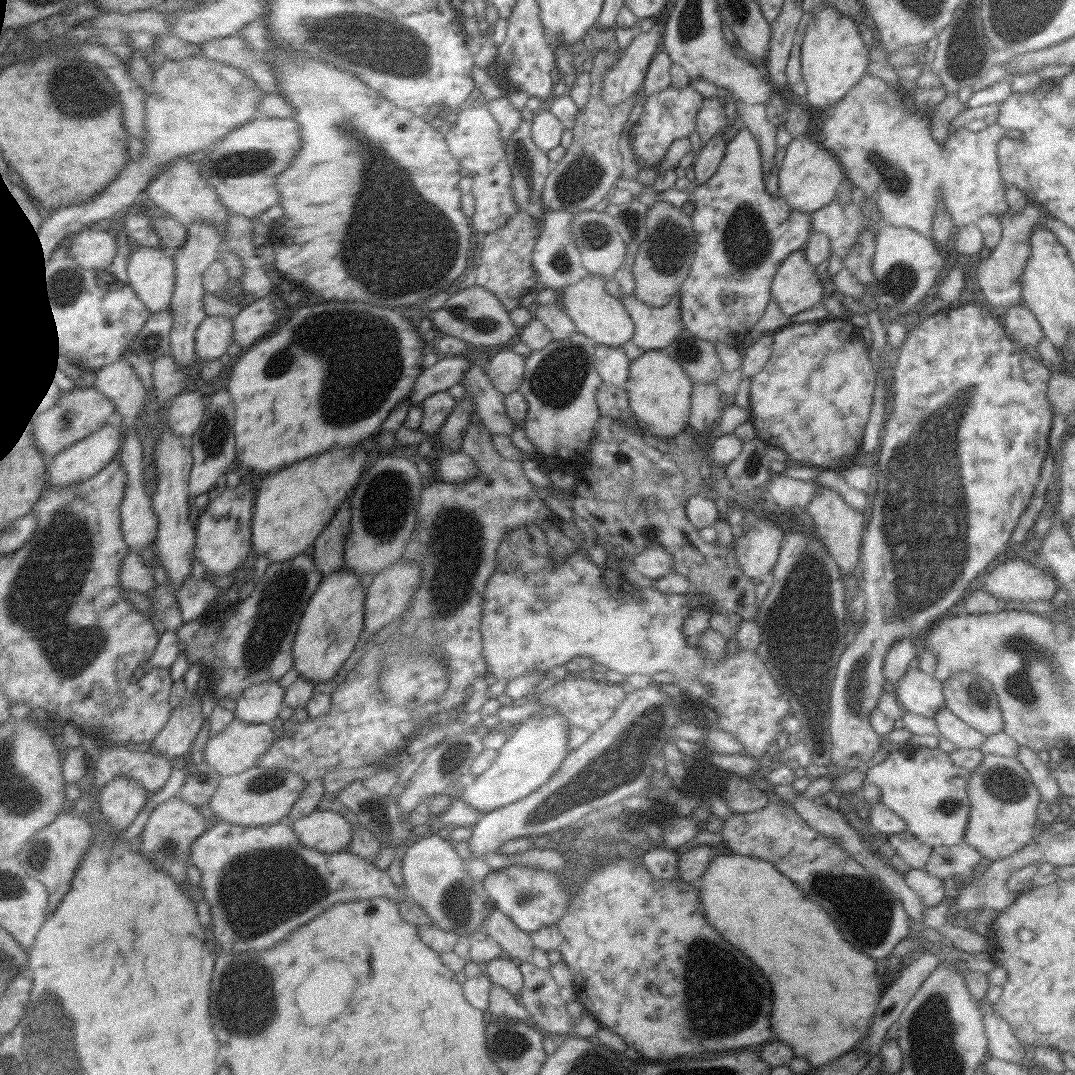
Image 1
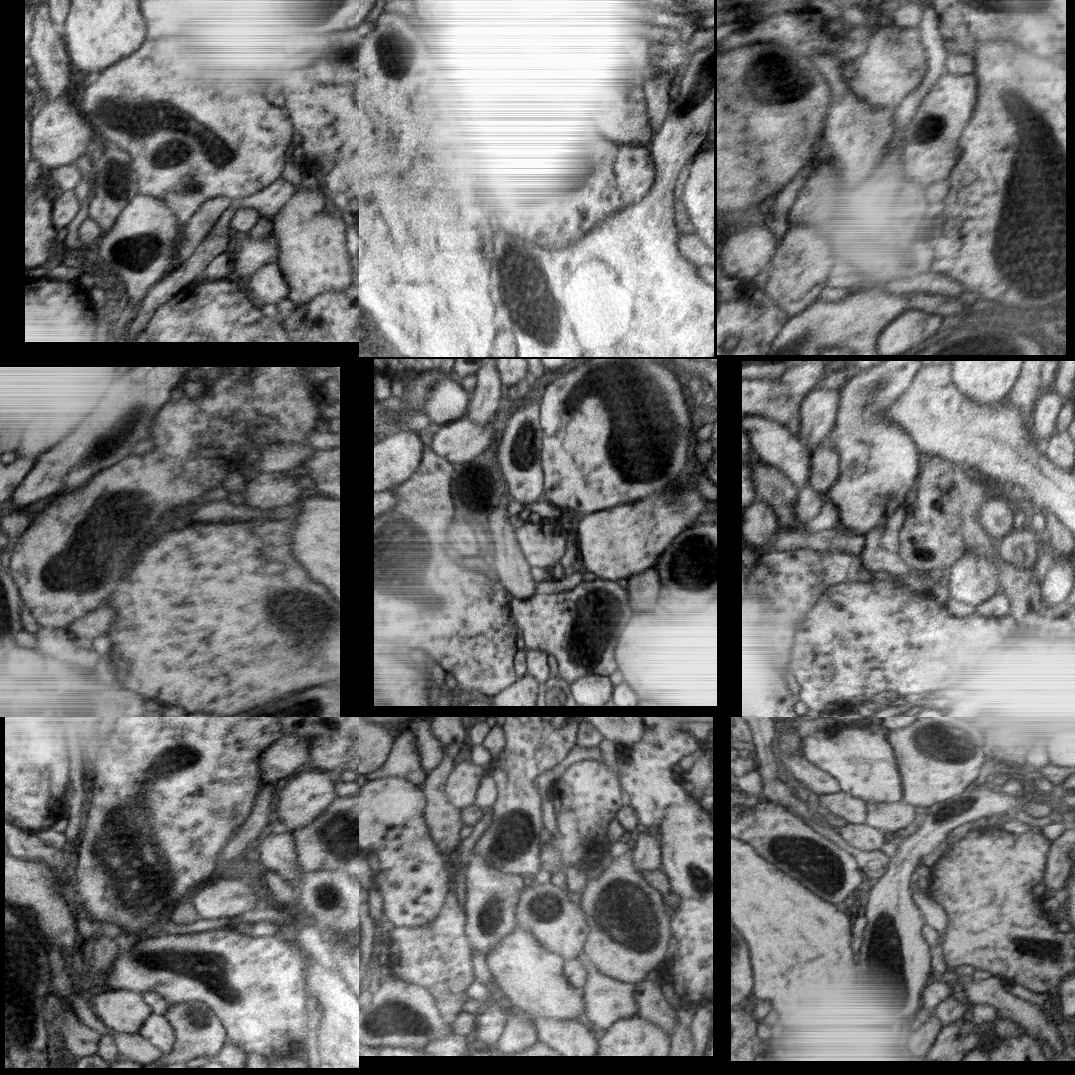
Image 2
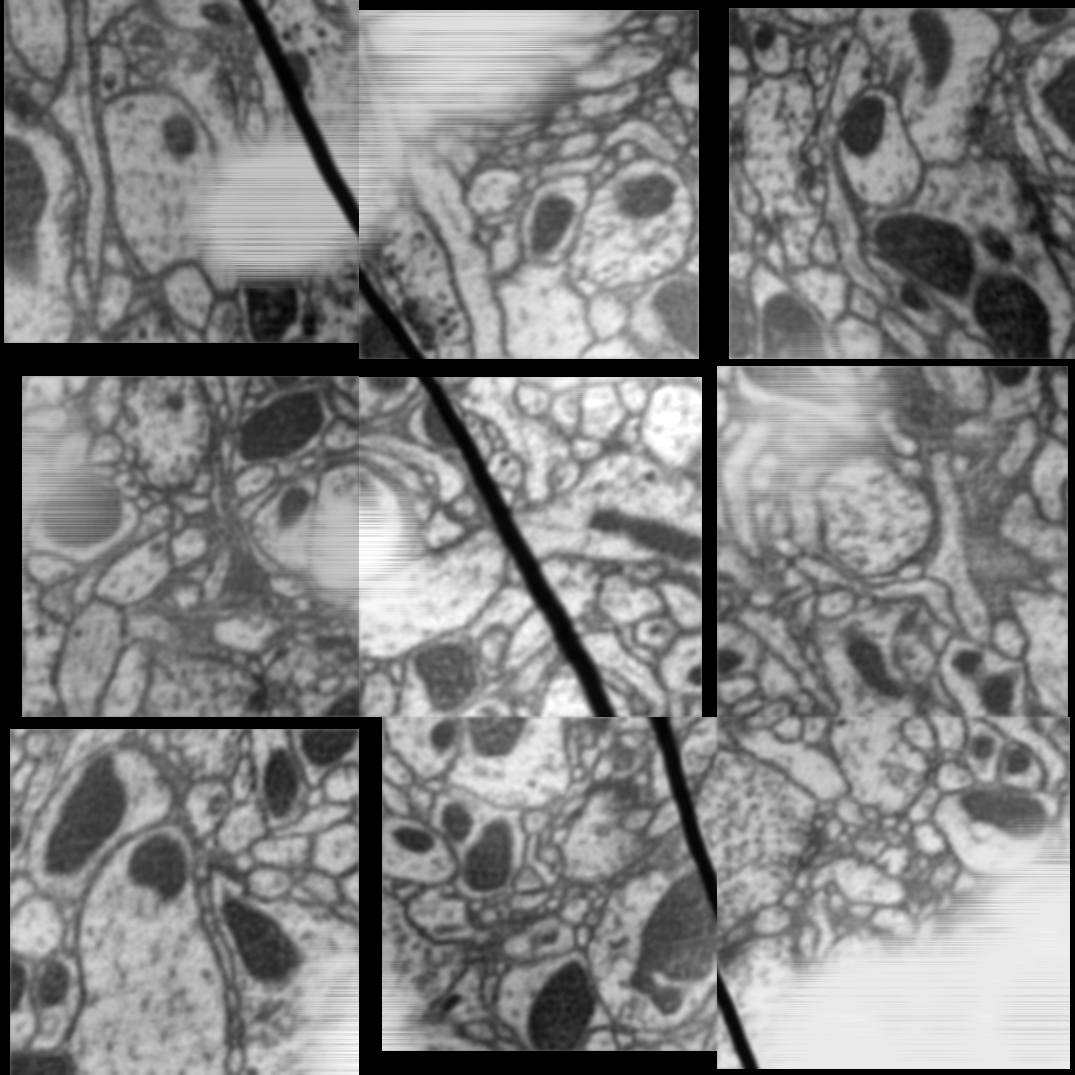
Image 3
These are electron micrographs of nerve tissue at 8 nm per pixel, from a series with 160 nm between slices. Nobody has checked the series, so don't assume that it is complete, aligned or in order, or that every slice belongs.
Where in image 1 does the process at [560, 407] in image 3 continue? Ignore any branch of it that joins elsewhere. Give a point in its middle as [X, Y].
[613, 364]

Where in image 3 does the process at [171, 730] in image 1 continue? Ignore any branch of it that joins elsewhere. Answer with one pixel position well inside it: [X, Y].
[245, 824]

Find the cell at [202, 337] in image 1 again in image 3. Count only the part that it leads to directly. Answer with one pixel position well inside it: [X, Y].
[249, 483]

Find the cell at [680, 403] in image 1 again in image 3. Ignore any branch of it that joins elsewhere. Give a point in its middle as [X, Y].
[682, 417]

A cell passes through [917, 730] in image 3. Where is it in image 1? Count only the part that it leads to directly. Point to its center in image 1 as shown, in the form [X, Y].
[920, 693]

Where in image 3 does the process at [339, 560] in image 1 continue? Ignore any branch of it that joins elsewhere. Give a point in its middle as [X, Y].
[379, 696]

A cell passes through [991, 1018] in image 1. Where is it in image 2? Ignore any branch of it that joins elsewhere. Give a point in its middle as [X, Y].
[994, 991]

